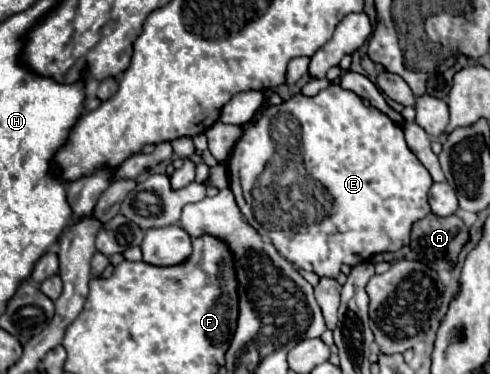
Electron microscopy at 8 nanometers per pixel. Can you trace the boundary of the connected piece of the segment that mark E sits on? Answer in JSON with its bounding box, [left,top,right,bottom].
[228,84,432,278]

